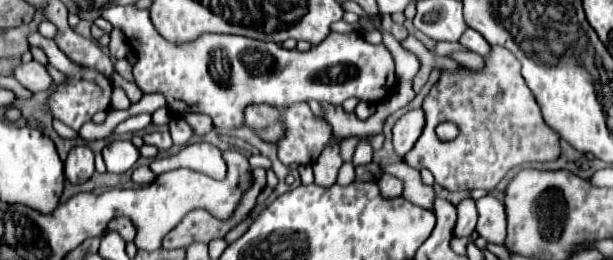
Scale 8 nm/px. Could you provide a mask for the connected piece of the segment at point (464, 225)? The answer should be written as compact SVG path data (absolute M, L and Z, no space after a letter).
M465 199L457 205L457 225L455 225L455 237L469 237L475 231L477 223L477 209L473 199Z

